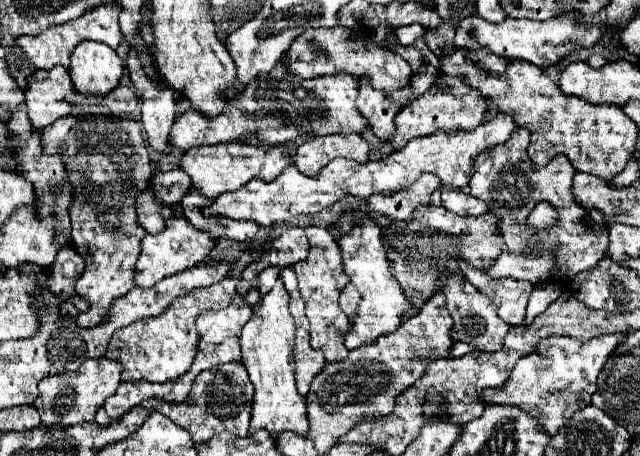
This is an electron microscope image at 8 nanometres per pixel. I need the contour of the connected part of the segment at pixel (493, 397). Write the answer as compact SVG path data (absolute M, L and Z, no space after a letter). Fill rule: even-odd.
M624 333L614 335L602 335L590 341L578 341L572 337L560 337L552 335L540 341L532 353L522 357L508 381L502 389L488 389L482 393L480 401L484 405L514 405L526 411L528 415L540 419L540 425L544 431L554 437L560 427L566 425L566 421L584 407L590 405L592 395L596 391L596 379L602 371L604 361L624 341Z

